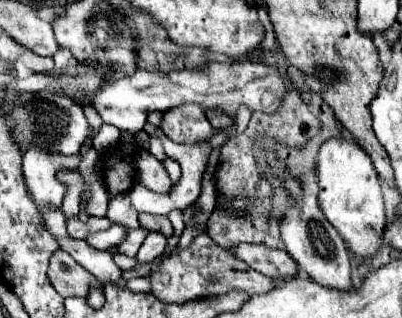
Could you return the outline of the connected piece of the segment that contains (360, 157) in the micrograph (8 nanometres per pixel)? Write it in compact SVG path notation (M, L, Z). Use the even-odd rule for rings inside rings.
M347 131L327 139L317 153L319 171L319 205L327 221L339 231L349 251L371 257L381 247L381 231L385 227L383 191L379 173L369 153Z

